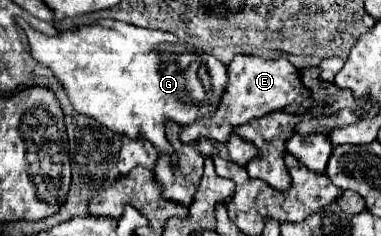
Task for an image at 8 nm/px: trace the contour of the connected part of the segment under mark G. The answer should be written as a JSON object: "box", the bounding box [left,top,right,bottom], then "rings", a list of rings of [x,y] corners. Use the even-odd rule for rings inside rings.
{"box":[17,19,227,169],"rings":[[[17,19],[17,25],[29,39],[33,59],[55,73],[55,77],[63,83],[63,89],[67,91],[67,97],[77,113],[93,117],[99,125],[129,139],[149,141],[159,153],[167,153],[171,157],[173,169],[177,167],[177,153],[165,137],[165,123],[175,121],[179,125],[191,125],[197,119],[215,113],[219,107],[219,99],[223,97],[223,91],[227,87],[227,65],[223,61],[215,59],[209,53],[201,53],[187,41],[167,31],[153,31],[123,21],[101,19],[95,25],[85,25],[73,31],[59,33],[57,37],[47,37],[35,31],[23,19]]]}

